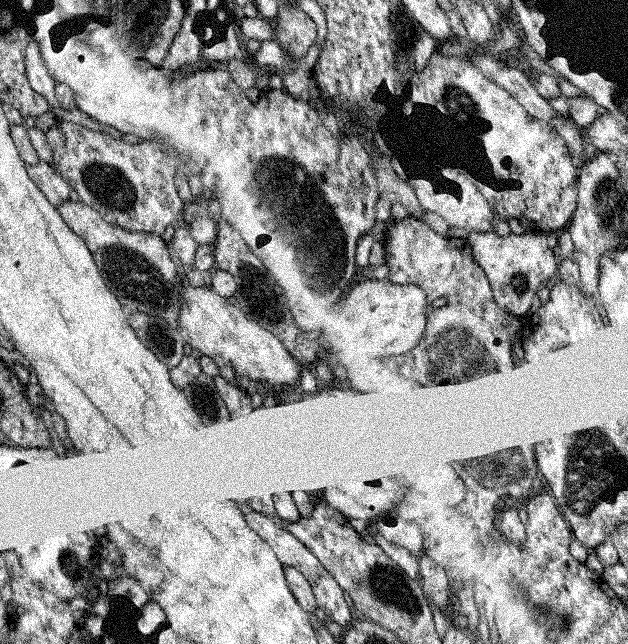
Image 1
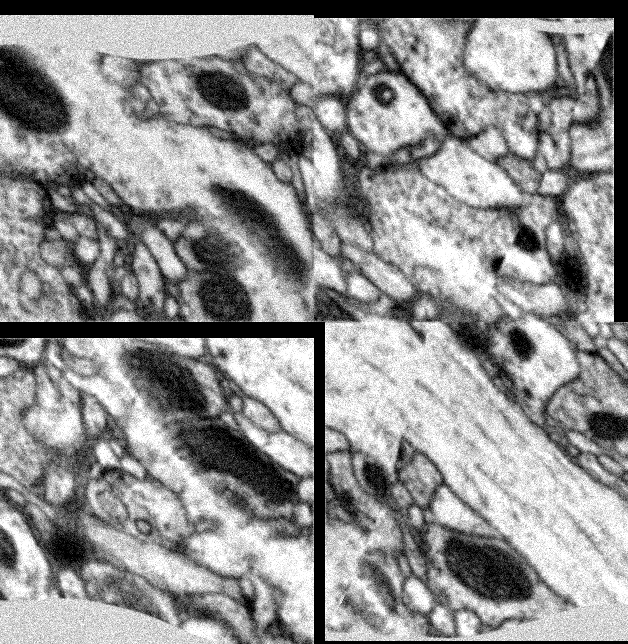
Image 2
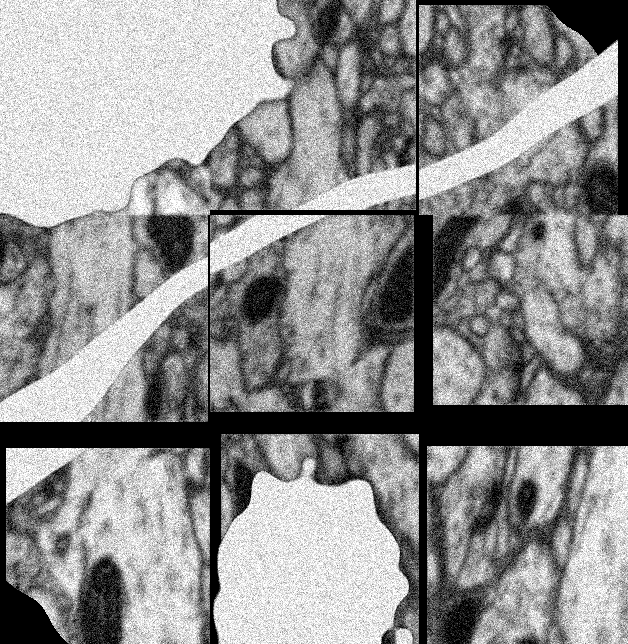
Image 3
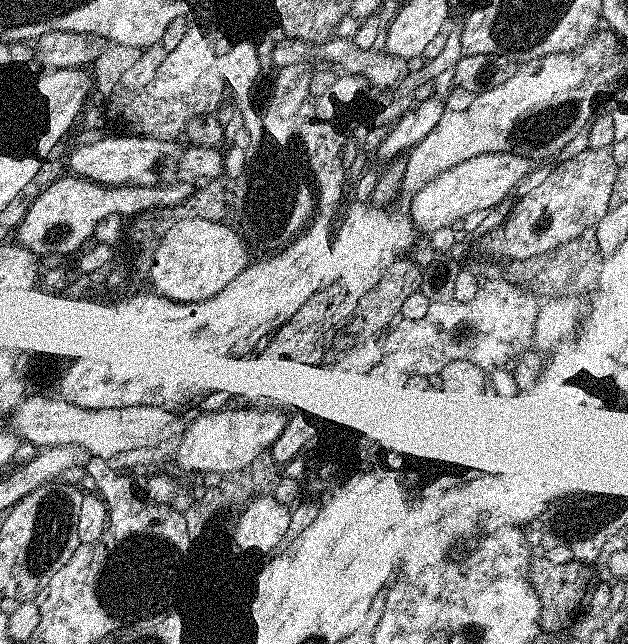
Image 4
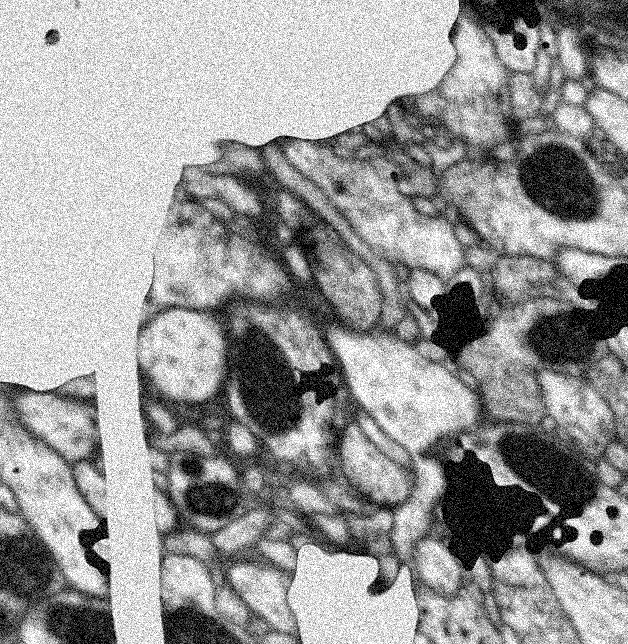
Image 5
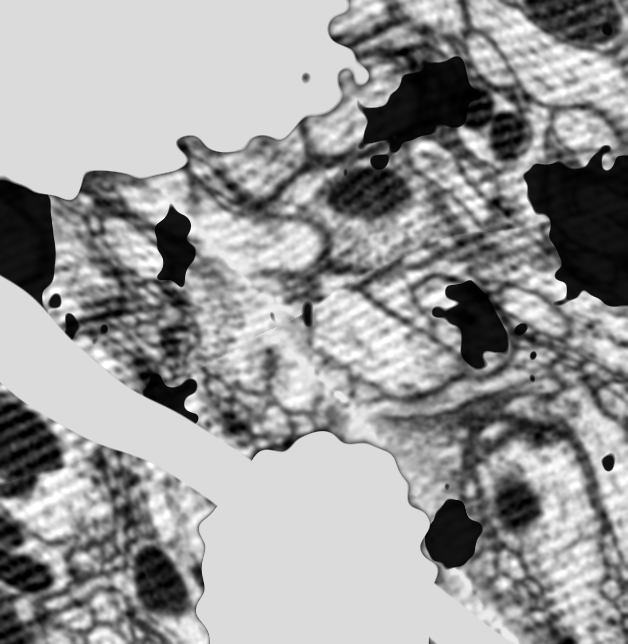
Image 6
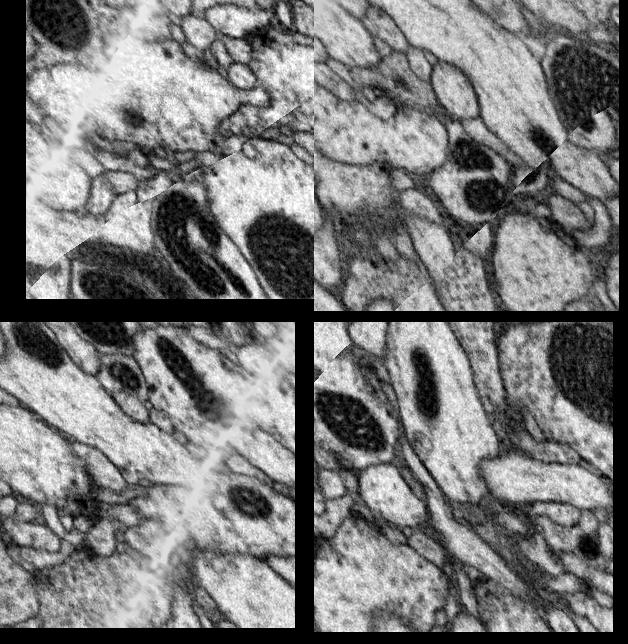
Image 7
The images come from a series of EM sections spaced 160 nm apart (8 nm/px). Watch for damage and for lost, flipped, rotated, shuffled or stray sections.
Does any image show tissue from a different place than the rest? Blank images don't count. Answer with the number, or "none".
none

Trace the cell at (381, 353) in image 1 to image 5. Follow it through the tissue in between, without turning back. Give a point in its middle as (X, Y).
(184, 352)

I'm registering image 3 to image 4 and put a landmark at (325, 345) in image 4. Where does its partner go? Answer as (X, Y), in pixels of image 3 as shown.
(224, 354)

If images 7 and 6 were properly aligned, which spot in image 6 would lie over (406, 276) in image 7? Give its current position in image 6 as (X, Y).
(382, 184)

